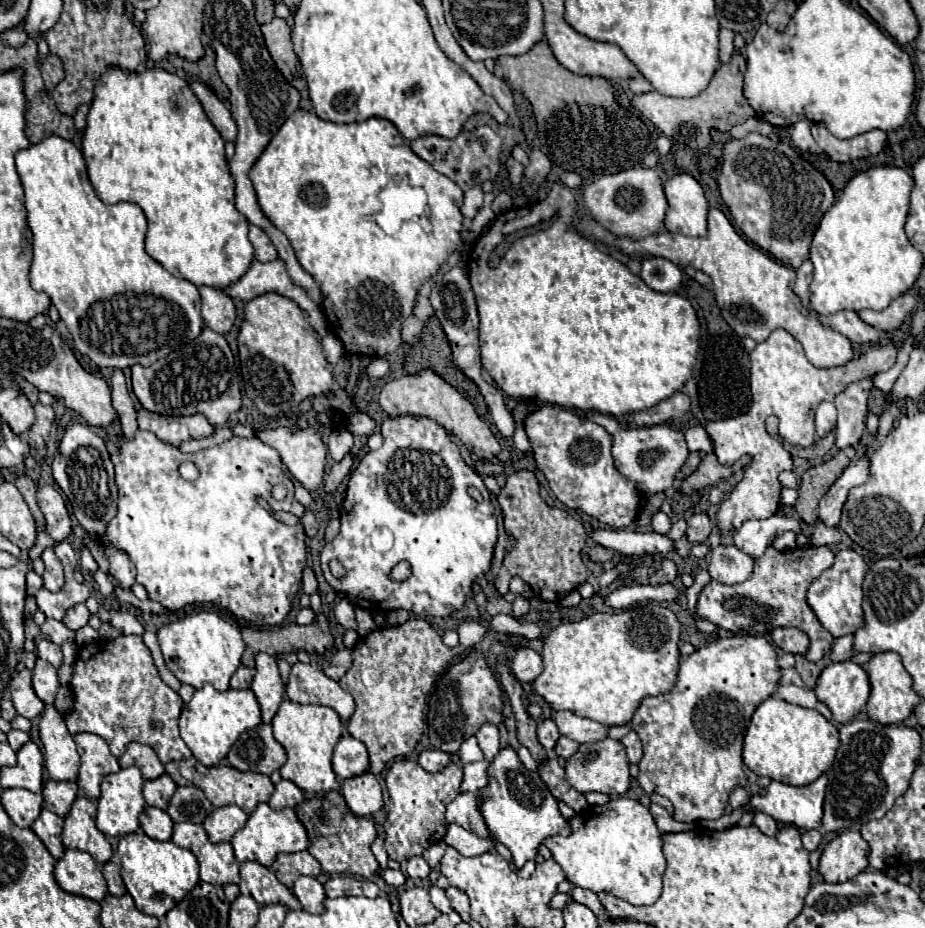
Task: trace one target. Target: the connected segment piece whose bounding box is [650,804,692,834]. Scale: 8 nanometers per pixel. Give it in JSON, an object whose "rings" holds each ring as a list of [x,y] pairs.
{"rings":[[[652,804],[650,806],[650,812],[652,812],[652,816],[654,816],[654,820],[656,820],[656,824],[658,824],[658,830],[660,832],[686,832],[686,830],[690,830],[692,826],[690,824],[682,824],[682,822],[678,822],[678,820],[674,820],[662,806],[658,806],[658,804]]]}

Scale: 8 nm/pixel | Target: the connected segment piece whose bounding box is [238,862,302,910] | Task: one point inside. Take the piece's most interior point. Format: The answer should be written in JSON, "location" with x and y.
{"location":[257,881]}

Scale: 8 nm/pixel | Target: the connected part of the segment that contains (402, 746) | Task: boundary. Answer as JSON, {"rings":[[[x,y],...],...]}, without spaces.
{"rings":[[[410,618],[400,626],[378,628],[358,640],[352,668],[340,678],[340,686],[354,696],[356,710],[348,720],[348,732],[366,744],[374,774],[380,774],[392,758],[406,756],[416,748],[424,732],[424,706],[434,680],[456,654],[474,648],[484,634],[486,628],[478,622],[464,622],[460,624],[460,646],[448,648],[428,622]]]}

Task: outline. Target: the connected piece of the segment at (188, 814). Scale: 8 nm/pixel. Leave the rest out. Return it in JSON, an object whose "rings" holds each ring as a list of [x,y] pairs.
{"rings":[[[180,786],[168,804],[168,816],[174,822],[194,822],[202,824],[204,818],[214,810],[210,800],[200,788]]]}

